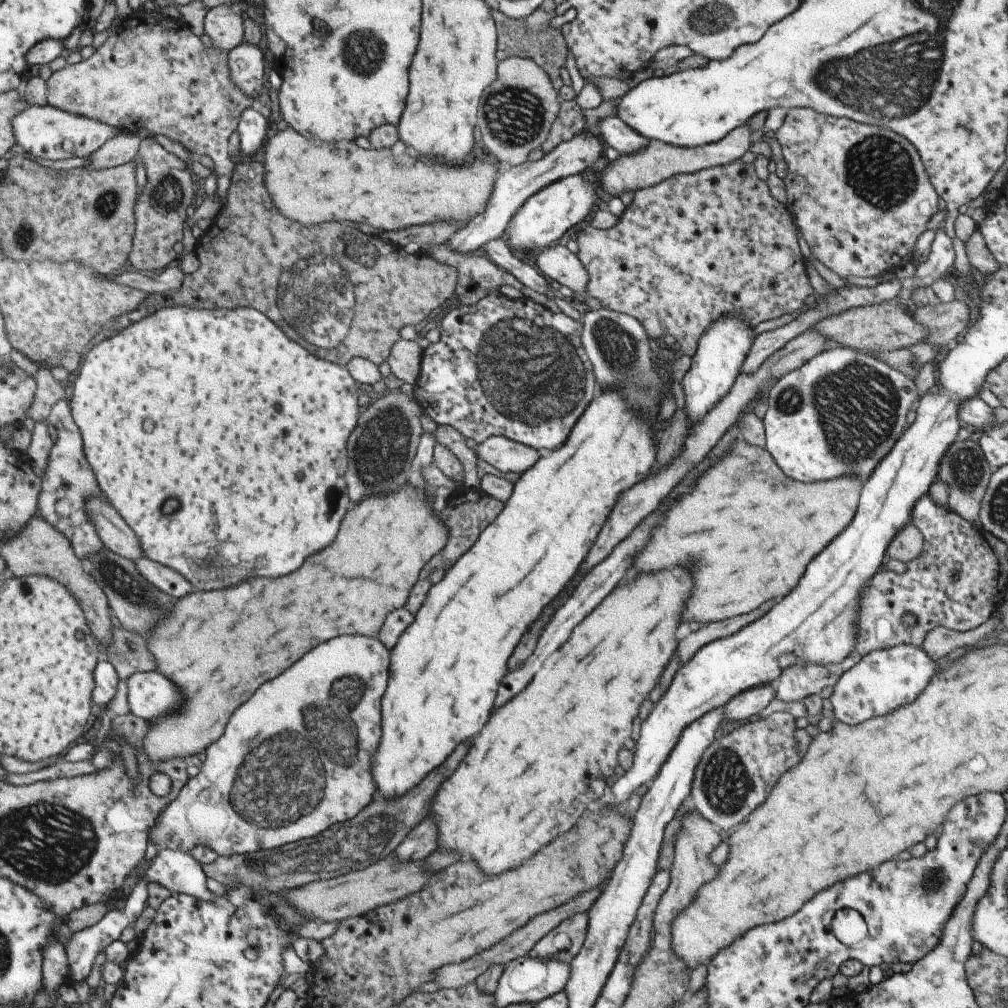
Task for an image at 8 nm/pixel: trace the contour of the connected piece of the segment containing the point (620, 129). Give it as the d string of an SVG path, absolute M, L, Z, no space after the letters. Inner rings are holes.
M617 117L602 118L595 129L598 129L594 132L602 140L602 144L608 144L622 155L638 153L650 142Z

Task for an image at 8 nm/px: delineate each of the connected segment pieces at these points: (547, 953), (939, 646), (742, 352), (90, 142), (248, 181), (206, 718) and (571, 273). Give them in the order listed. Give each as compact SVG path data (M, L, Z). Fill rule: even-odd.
M579 913L561 922L538 940L528 954L531 958L555 959L570 963L582 949L587 938L589 914Z
M997 608L992 617L985 624L978 626L975 631L959 632L947 627L935 627L928 632L921 648L932 659L937 660L952 654L954 650L960 650L960 648L966 648L966 646L974 646L985 636L999 628L1002 628L1001 613Z
M735 317L720 318L700 338L696 355L692 358L692 366L680 382L686 395L685 408L691 426L698 423L729 392L755 338L753 329Z
M30 105L12 120L11 130L15 137L16 149L21 146L34 158L53 161L73 157L90 157L109 139L120 134L120 130L109 125L80 117L73 113L64 113L49 105Z
M244 158L243 162L237 162L232 172L231 186L228 190L227 202L222 205L222 209L214 216L213 224L209 230L200 237L195 244L194 253L200 261L200 268L197 272L186 273L181 282L181 286L176 293L172 293L171 303L177 306L186 306L192 309L236 309L237 307L250 307L251 310L258 310L263 313L270 321L274 322L288 339L302 346L318 359L346 366L347 362L353 357L359 357L371 361L373 364L380 365L390 357L390 350L399 339L399 333L404 326L411 325L419 327L425 324L425 319L429 314L445 301L455 297L455 290L459 285L459 275L450 266L441 264L431 258L428 254L420 251L408 254L404 248L385 242L376 235L367 235L359 230L350 228L348 224L340 224L339 221L329 221L320 225L306 228L296 222L288 222L286 218L278 213L269 198L264 184L263 164L251 162L250 158Z
M409 483L398 491L393 491L390 495L380 496L380 498L364 498L364 502L360 502L358 506L354 506L352 510L348 510L348 514L344 516L344 522L342 522L342 526L340 526L340 532L338 532L338 536L336 536L336 540L328 546L328 548L324 548L320 554L314 554L312 558L308 558L296 572L292 572L292 574L288 574L288 576L284 576L284 578L274 578L274 580L268 580L268 578L254 578L254 582L246 582L246 584L242 584L242 588L250 588L250 590L244 590L244 592L240 592L240 590L212 590L212 591L197 591L189 593L184 597L179 597L175 599L173 602L174 608L171 608L159 621L153 624L151 631L144 636L145 642L147 645L147 650L149 654L153 657L153 660L157 663L157 668L155 672L162 674L165 678L170 678L174 684L176 684L176 688L182 692L182 696L184 696L184 704L180 706L180 710L178 712L174 712L174 714L170 714L170 716L162 715L159 718L154 719L153 721L146 721L151 722L149 724L149 728L147 734L144 736L143 743L141 744L141 748L145 753L145 756L149 759L150 763L164 763L165 761L172 761L173 759L184 759L188 760L190 757L202 753L208 746L211 746L212 742L216 742L218 738L221 738L220 734L224 732L224 726L226 726L226 722L228 722L228 718L230 718L230 714L240 706L240 704L244 704L246 702L246 698L250 698L254 692L256 692L256 688L260 686L260 684L264 684L266 680L272 680L272 678L276 678L278 674L282 674L286 668L290 668L296 660L300 660L308 650L312 650L312 648L316 648L318 644L322 644L322 642L326 642L326 640L330 640L330 638L334 638L334 636L338 636L338 634L364 634L364 636L372 636L372 638L378 638L378 632L380 632L380 628L382 628L382 624L384 624L384 618L386 618L386 614L390 612L390 610L394 610L394 608L400 608L400 606L404 606L406 604L406 600L408 600L408 594L410 594L410 590L412 590L412 586L416 584L416 580L418 580L418 572L422 570L422 566L425 566L435 555L439 555L446 551L447 546L447 538L449 536L449 529L443 524L441 520L440 514L438 517L432 516L431 514L431 507L429 505L424 494L425 491L420 491L419 489L414 489L413 487L409 486Z
M564 242L538 255L534 266L545 278L554 279L560 285L572 289L576 300L583 298L589 280L588 274Z

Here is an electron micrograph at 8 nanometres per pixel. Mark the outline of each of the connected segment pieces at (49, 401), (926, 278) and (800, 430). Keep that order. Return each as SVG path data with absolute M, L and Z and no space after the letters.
M50 369L38 370L34 378L37 390L33 397L32 405L27 411L27 417L35 423L42 423L49 418L52 406L64 399L65 389L61 383L54 379Z
M944 225L935 232L931 254L927 261L917 266L915 277L899 283L898 288L902 288L902 292L898 293L902 294L904 298L910 296L910 290L913 288L931 286L934 280L942 278L944 272L954 265L955 250L950 236L947 236L943 228Z
M829 347L799 370L780 378L767 392L768 411L763 419L765 450L780 471L794 481L816 483L840 476L860 476L866 482L905 432L906 414L918 396L913 378L877 359L872 361L863 353L852 354L847 347Z

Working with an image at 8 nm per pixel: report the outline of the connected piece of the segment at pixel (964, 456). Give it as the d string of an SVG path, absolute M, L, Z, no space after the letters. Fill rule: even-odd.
M972 440L955 441L940 458L936 480L948 486L947 509L972 525L981 526L979 511L991 476L989 463L980 446Z

